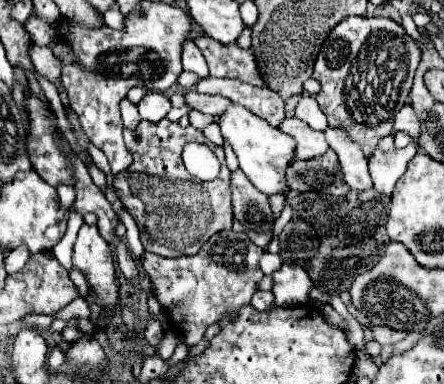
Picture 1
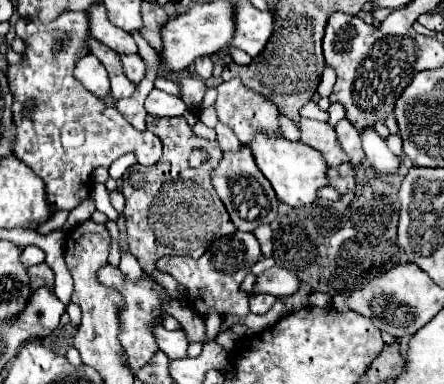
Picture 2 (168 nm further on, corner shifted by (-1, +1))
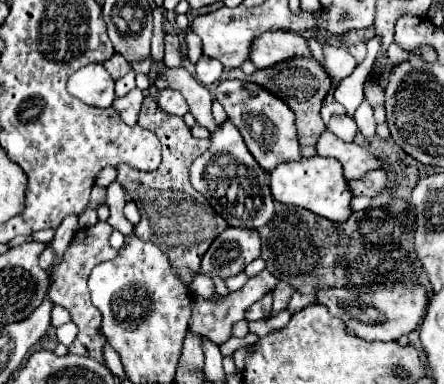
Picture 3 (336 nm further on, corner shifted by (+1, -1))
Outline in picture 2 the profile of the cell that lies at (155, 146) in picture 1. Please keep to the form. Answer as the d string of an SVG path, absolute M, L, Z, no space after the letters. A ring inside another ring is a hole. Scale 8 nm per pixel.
M147 116L147 130L157 134L163 142L161 160L155 166L133 164L121 178L121 192L125 196L123 216L127 220L129 252L139 260L145 274L157 278L161 272L155 268L155 262L161 256L185 254L199 258L213 240L235 232L235 226L211 186L211 170L215 170L215 166L219 166L219 158L223 158L219 144L195 136L183 116ZM193 148L207 150L209 162L203 168L189 168L187 158Z

